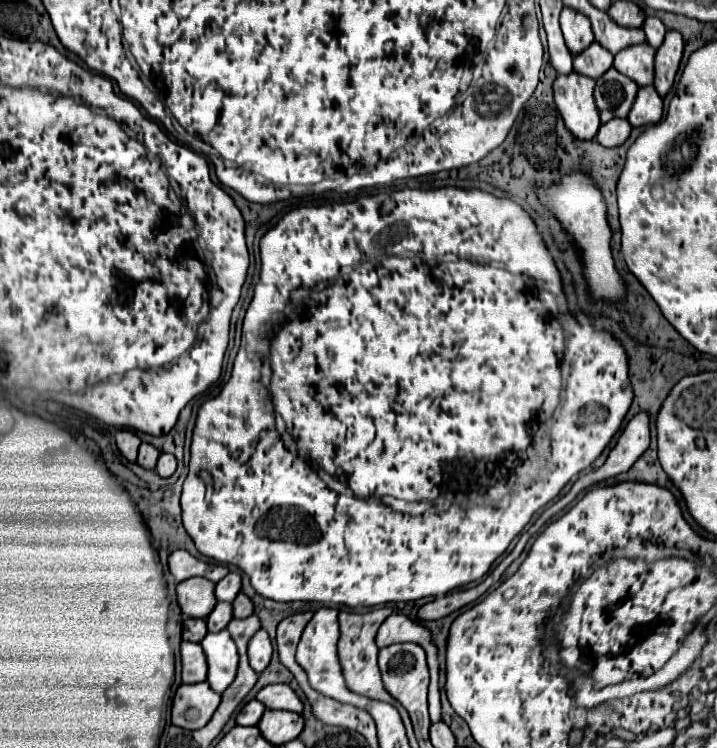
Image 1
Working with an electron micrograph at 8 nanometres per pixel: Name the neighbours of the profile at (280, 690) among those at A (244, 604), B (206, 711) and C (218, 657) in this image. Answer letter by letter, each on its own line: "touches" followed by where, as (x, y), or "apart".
A: apart
B: apart
C: apart

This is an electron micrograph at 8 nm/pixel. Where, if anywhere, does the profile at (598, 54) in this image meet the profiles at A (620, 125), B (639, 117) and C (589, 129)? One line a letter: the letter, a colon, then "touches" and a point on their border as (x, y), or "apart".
A: apart
B: apart
C: touches (584, 75)

